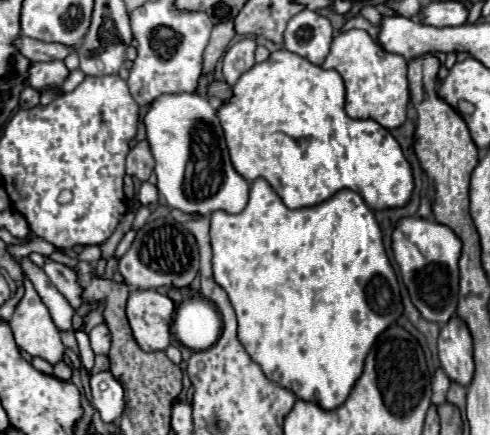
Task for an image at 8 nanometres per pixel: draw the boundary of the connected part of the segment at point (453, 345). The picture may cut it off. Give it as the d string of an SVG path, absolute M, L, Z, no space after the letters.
M452 316L440 332L438 338L438 356L444 372L450 380L468 386L474 374L472 362L472 338L470 330L462 318Z

